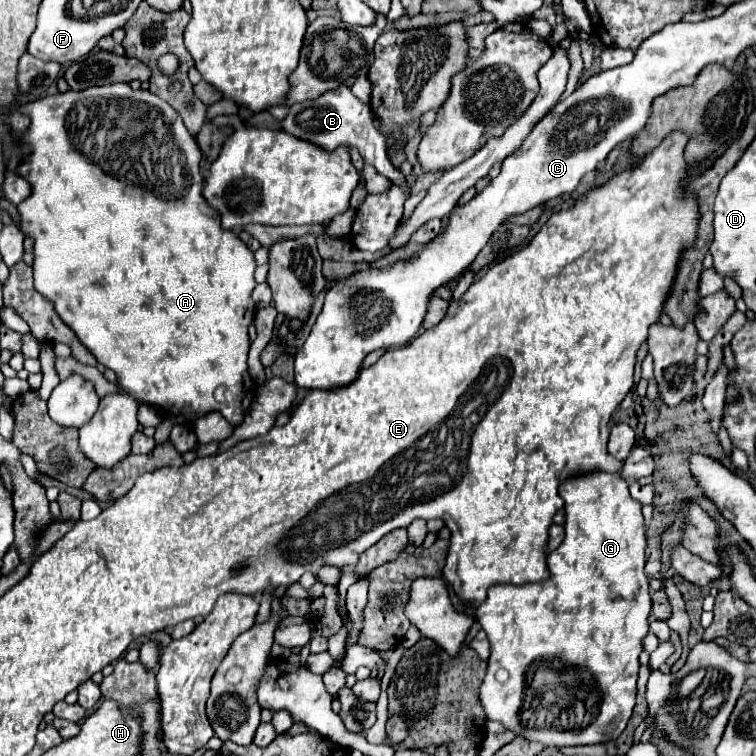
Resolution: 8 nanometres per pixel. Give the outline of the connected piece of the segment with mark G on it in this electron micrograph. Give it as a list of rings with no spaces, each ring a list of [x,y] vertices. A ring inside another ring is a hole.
[[[594,472],[568,478],[560,484],[560,496],[566,504],[566,536],[564,542],[548,554],[550,578],[542,584],[528,586],[496,584],[488,590],[486,602],[476,610],[476,618],[488,634],[492,650],[492,656],[488,658],[488,670],[480,688],[480,700],[484,704],[488,720],[504,724],[504,728],[530,742],[542,742],[546,746],[558,748],[606,744],[616,740],[630,720],[640,668],[638,656],[644,650],[642,640],[648,634],[648,616],[652,612],[648,578],[644,574],[644,518],[640,512],[640,502],[630,496],[626,480],[618,478],[618,474]],[[536,658],[558,658],[568,666],[584,668],[592,674],[600,692],[600,710],[598,718],[592,718],[588,728],[580,730],[578,734],[546,734],[546,730],[528,730],[520,726],[518,712],[522,706],[526,666],[530,666]]]

